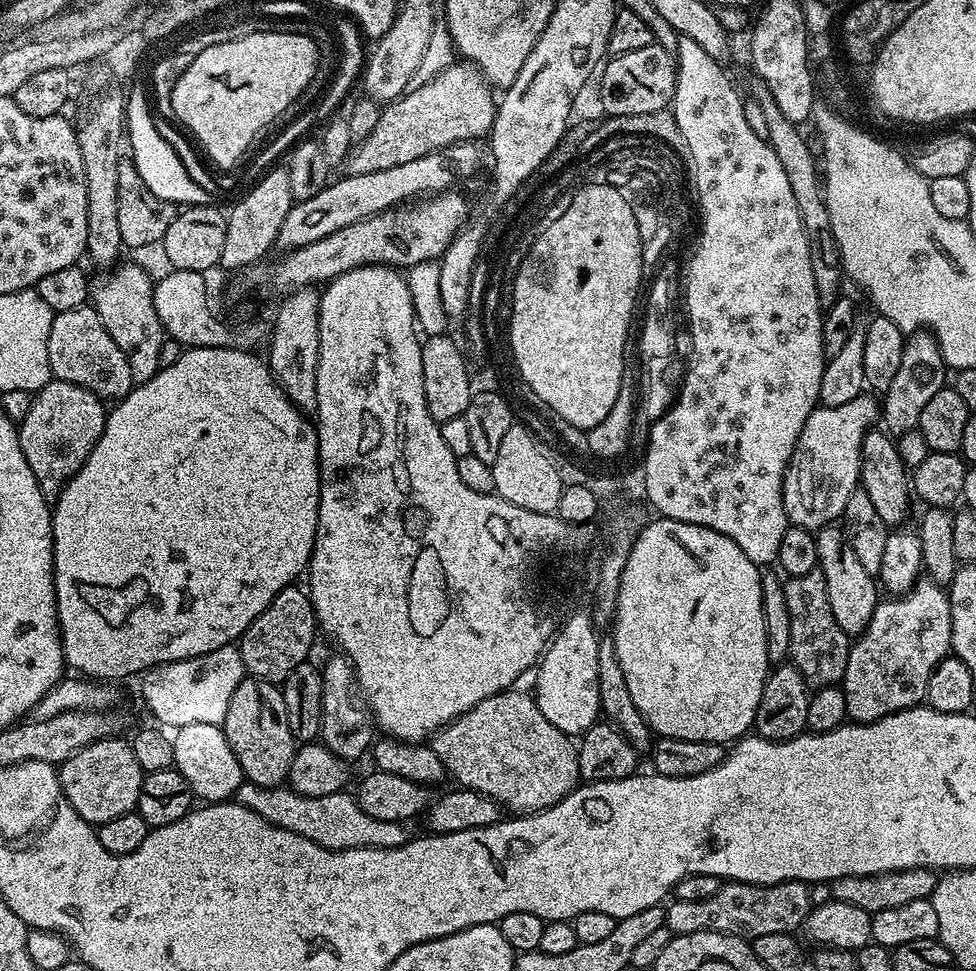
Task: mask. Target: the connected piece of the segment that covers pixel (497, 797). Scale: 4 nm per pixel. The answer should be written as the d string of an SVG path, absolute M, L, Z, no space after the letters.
M509 690L499 692L490 698L486 698L482 702L478 702L478 706L474 706L466 714L462 714L456 720L451 720L449 724L439 728L433 732L430 737L430 747L434 750L434 754L438 754L438 758L442 758L442 766L445 773L449 777L456 779L455 783L461 788L473 788L475 792L486 794L492 800L500 805L501 809L510 811L512 814L531 814L533 812L541 812L544 808L554 806L558 802L562 802L562 798L570 795L575 788L581 783L580 771L578 770L578 758L576 757L577 745L574 743L573 737L567 736L562 730L558 730L558 726L548 721L542 714L542 710L538 710L535 695L524 692L516 692L517 690Z

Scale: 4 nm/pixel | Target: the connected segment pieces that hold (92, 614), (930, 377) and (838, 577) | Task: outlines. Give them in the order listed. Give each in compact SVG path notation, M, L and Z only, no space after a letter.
M189 348L181 351L178 362L174 366L161 368L154 374L154 378L147 380L145 384L136 384L132 391L127 392L124 399L115 405L116 408L107 413L104 417L104 429L94 446L90 450L90 458L64 485L60 495L55 497L52 508L52 573L54 574L54 590L56 591L56 613L60 623L60 641L64 647L64 662L73 673L84 678L91 678L101 682L121 682L127 676L139 677L141 674L153 668L156 664L166 662L178 662L186 658L194 658L202 654L210 654L210 650L218 650L227 644L236 644L242 633L274 602L274 598L283 588L293 587L297 583L296 575L303 573L308 567L308 561L312 559L312 547L316 537L318 526L318 514L320 513L320 446L316 437L315 423L305 413L301 412L296 405L290 402L290 398L280 388L272 369L268 367L263 359L256 357L257 353L242 348Z
M927 330L911 333L904 341L902 362L899 363L898 371L894 374L894 382L890 382L890 386L882 393L883 431L893 438L917 431L926 402L930 402L930 398L934 398L938 390L946 387L944 372L946 373L946 365L935 336Z
M829 526L815 533L818 554L816 563L818 571L824 575L826 594L830 594L830 610L834 610L834 622L850 638L860 636L866 630L870 618L878 603L878 584L872 575L858 563L850 542L844 539L844 529L840 526Z

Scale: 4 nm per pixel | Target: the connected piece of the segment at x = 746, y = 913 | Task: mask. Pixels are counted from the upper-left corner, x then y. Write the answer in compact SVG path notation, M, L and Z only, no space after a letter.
M800 880L763 886L724 882L716 896L705 900L686 902L673 899L667 905L664 923L678 936L695 932L730 932L733 936L751 938L779 932L795 933L813 909L808 889L809 885Z

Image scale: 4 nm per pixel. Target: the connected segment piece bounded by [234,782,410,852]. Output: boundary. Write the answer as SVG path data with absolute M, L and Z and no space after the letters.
M243 783L236 791L235 803L254 810L266 822L279 828L302 834L318 846L330 848L333 852L343 852L346 848L393 848L402 846L410 839L405 825L401 822L382 822L382 818L372 818L362 810L355 795L347 791L326 794L322 798L310 798L292 791L287 786L263 788L257 784Z

